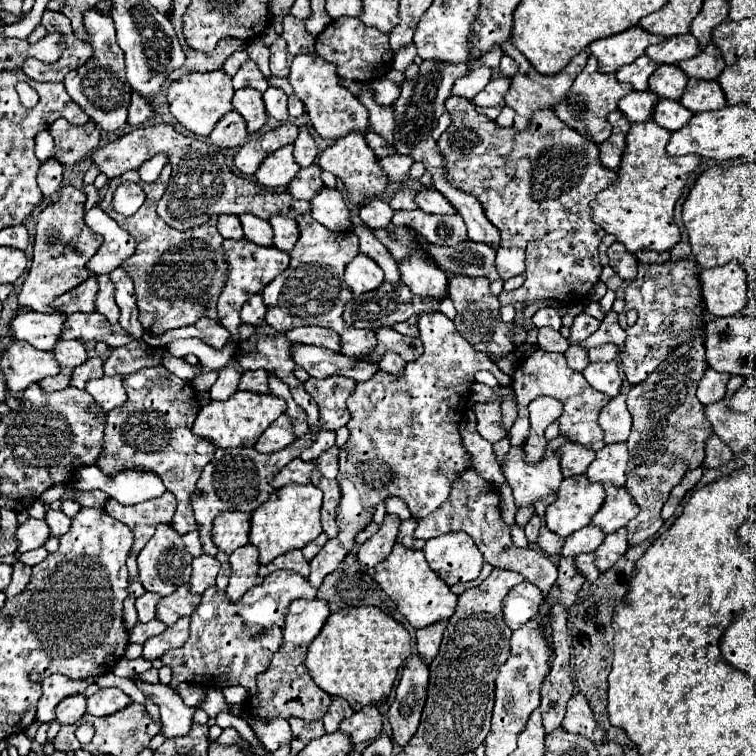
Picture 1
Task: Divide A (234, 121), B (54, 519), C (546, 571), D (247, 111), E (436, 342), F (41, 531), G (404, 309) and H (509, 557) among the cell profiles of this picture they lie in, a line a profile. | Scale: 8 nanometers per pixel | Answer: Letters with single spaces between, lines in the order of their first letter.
A
B
C H
D
E
F
G

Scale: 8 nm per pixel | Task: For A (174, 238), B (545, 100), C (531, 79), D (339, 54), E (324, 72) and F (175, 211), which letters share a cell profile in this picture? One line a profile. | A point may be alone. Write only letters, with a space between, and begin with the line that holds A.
A
B C
D
E
F

